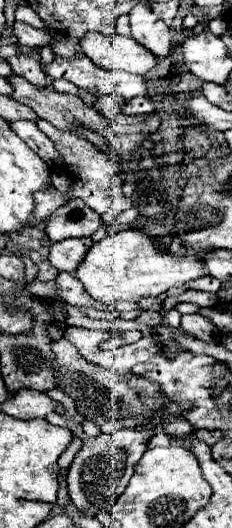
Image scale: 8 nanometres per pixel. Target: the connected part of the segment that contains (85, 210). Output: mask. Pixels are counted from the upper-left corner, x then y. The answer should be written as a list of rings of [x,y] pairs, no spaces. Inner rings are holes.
[[[70,199],[48,217],[44,231],[50,241],[62,241],[68,237],[90,237],[100,225],[102,219],[96,211],[80,199]]]

